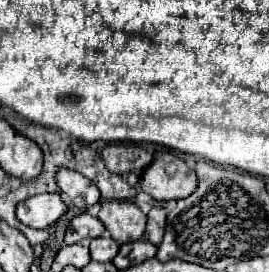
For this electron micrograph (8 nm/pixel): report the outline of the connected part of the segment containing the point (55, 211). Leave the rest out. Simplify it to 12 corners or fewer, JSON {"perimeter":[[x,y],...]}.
{"perimeter":[[57,193],[17,203],[17,219],[47,229],[67,211]]}

